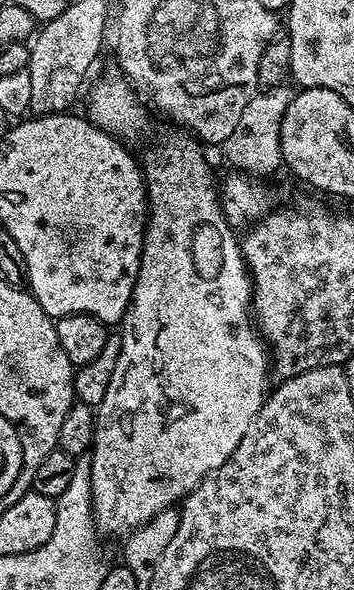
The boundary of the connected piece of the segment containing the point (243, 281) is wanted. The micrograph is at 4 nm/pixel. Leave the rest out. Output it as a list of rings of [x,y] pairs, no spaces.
[[[178,134],[182,135],[170,135],[166,143],[156,144],[147,153],[146,163],[144,159],[141,164],[142,174],[146,180],[148,208],[146,236],[142,239],[142,260],[138,266],[138,276],[136,285],[132,289],[130,304],[120,324],[120,357],[116,357],[116,369],[112,369],[112,381],[108,381],[108,393],[104,393],[104,401],[96,408],[94,446],[88,455],[90,480],[93,483],[95,524],[99,532],[111,531],[119,537],[133,531],[141,523],[147,523],[149,519],[156,517],[156,513],[181,504],[187,495],[191,495],[206,480],[207,475],[214,474],[224,461],[228,461],[228,457],[232,457],[236,445],[240,445],[240,437],[244,437],[248,425],[252,425],[256,413],[260,413],[266,401],[268,394],[266,375],[268,379],[268,372],[272,367],[267,344],[261,334],[256,333],[255,324],[252,322],[250,272],[246,269],[246,259],[242,255],[239,236],[222,211],[220,187],[217,182],[214,184],[214,171],[206,164],[206,155],[201,151],[203,148],[189,134]]]

